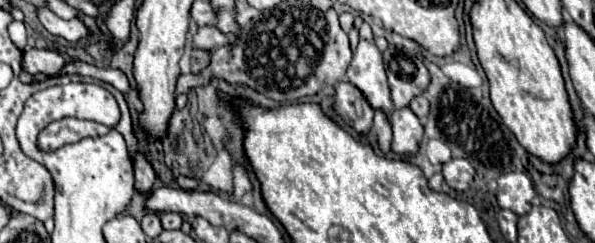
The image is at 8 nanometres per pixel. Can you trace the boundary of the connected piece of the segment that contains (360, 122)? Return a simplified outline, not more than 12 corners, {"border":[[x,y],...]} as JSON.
{"border":[[353,83],[335,87],[335,109],[359,133],[373,107]]}

